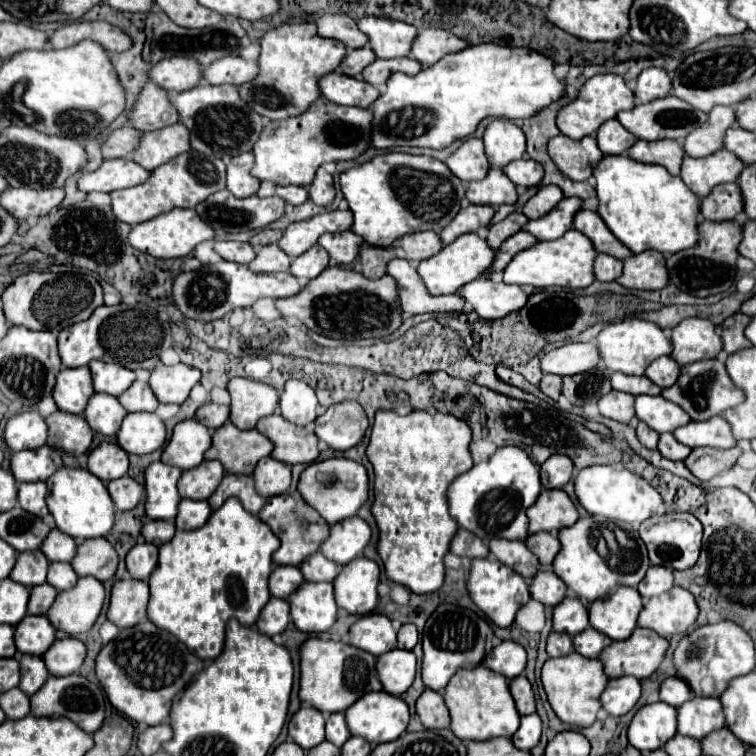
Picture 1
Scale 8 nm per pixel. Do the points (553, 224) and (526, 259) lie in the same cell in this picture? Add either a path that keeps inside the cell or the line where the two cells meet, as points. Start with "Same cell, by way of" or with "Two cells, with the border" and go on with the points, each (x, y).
Two cells, with the border (538, 241), (556, 240), (557, 238), (563, 236), (563, 234), (565, 234), (565, 232), (567, 232), (567, 230), (570, 230), (572, 227)

